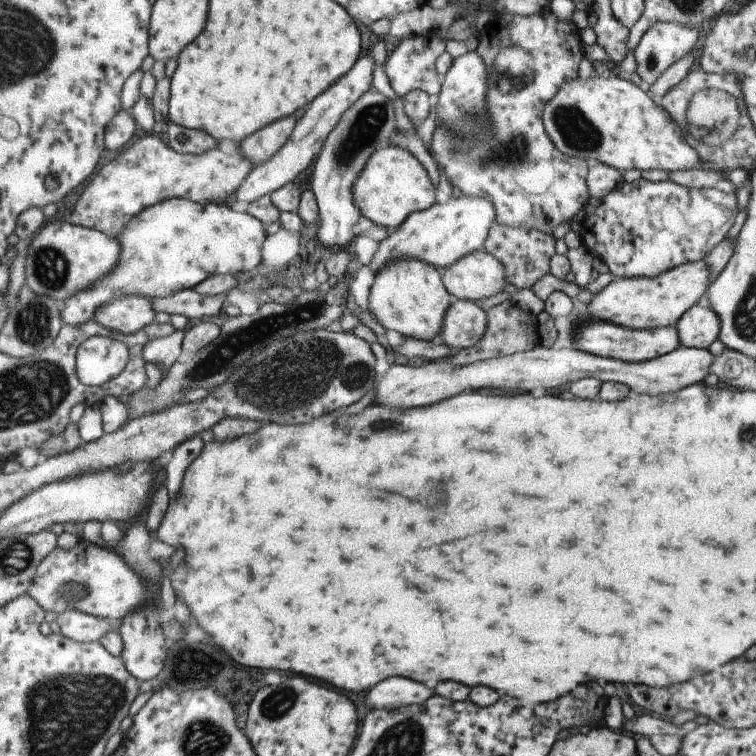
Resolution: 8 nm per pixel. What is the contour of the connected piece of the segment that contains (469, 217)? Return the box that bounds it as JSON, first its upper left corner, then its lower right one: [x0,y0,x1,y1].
[368,192,495,276]

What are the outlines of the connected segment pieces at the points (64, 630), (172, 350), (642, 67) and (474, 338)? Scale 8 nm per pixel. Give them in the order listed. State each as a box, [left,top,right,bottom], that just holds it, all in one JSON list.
[[56,609,117,643],[142,329,183,374],[633,23,701,86],[436,300,486,350]]

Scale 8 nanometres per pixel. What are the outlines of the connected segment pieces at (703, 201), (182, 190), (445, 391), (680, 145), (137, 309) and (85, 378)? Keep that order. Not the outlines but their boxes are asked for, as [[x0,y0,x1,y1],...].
[[579,178,737,278],[69,131,252,237],[371,336,714,408],[544,73,705,173],[93,295,155,335],[74,336,128,387]]

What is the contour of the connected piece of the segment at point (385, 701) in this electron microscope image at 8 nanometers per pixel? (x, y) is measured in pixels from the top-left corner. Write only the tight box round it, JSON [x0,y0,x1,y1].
[367,676,433,709]

